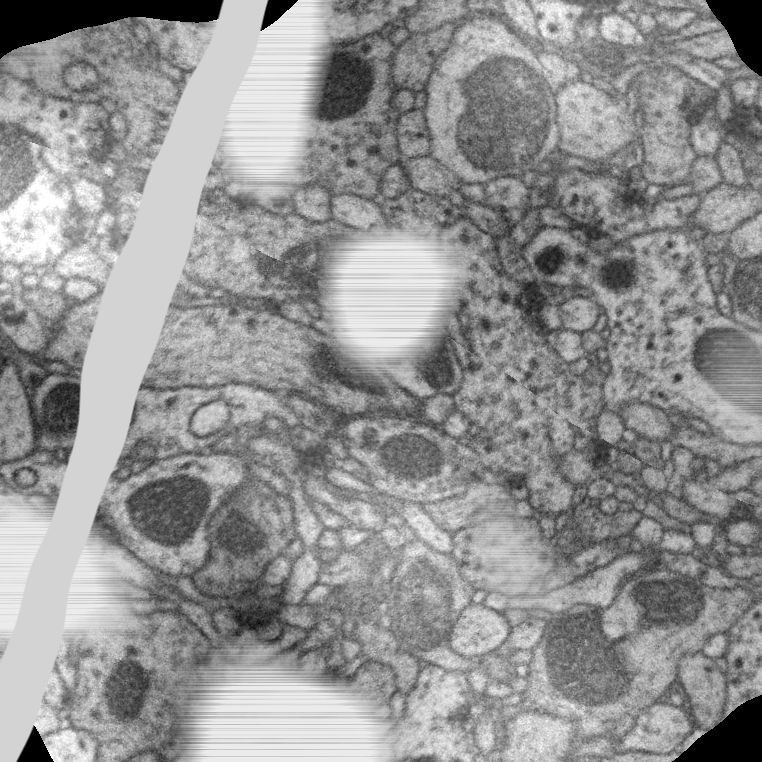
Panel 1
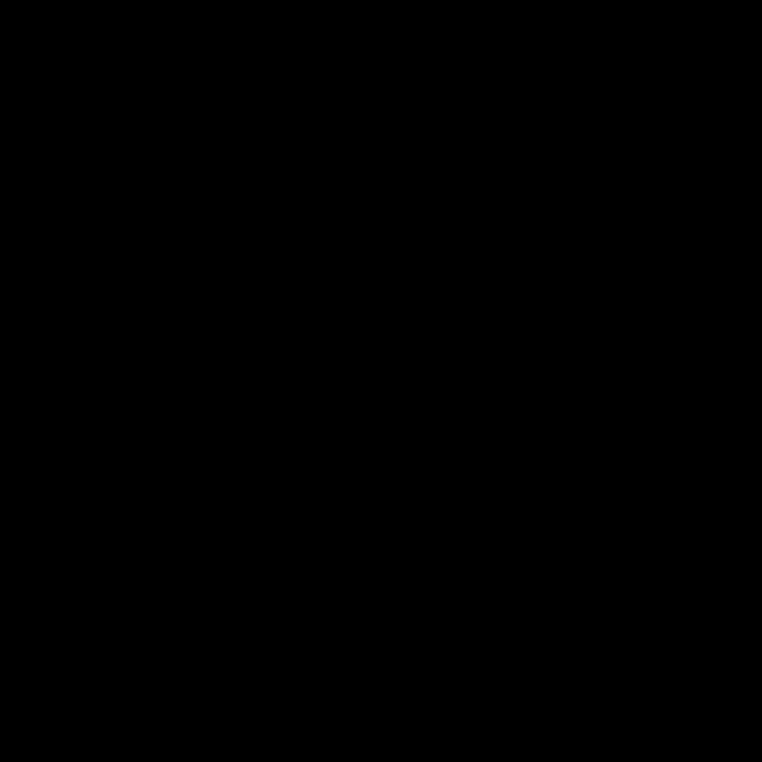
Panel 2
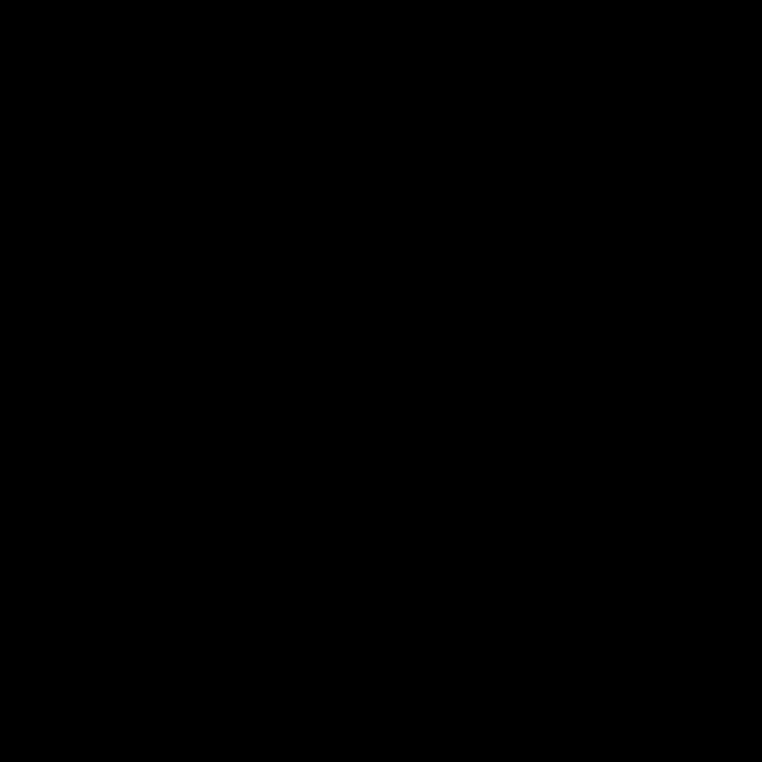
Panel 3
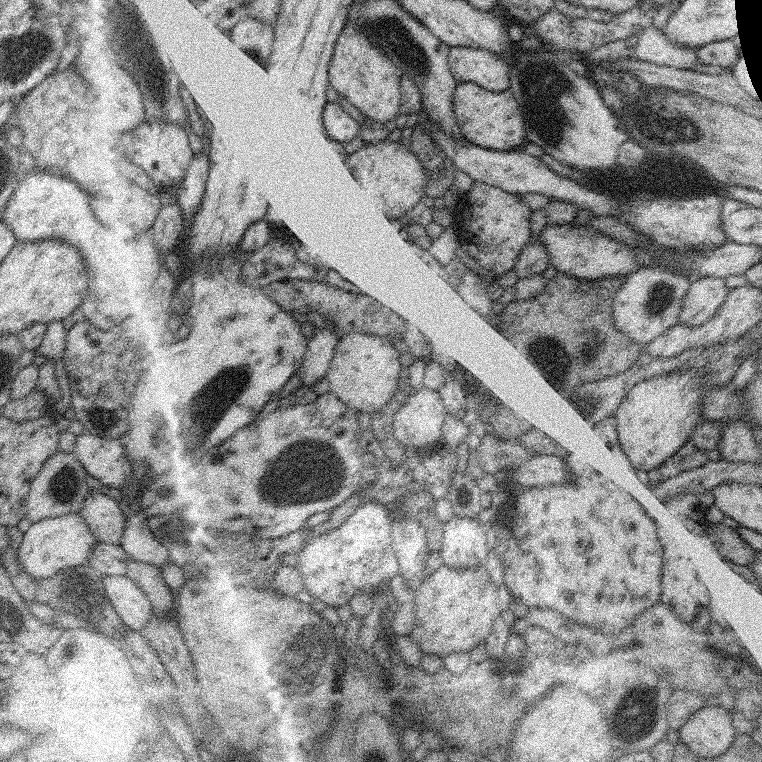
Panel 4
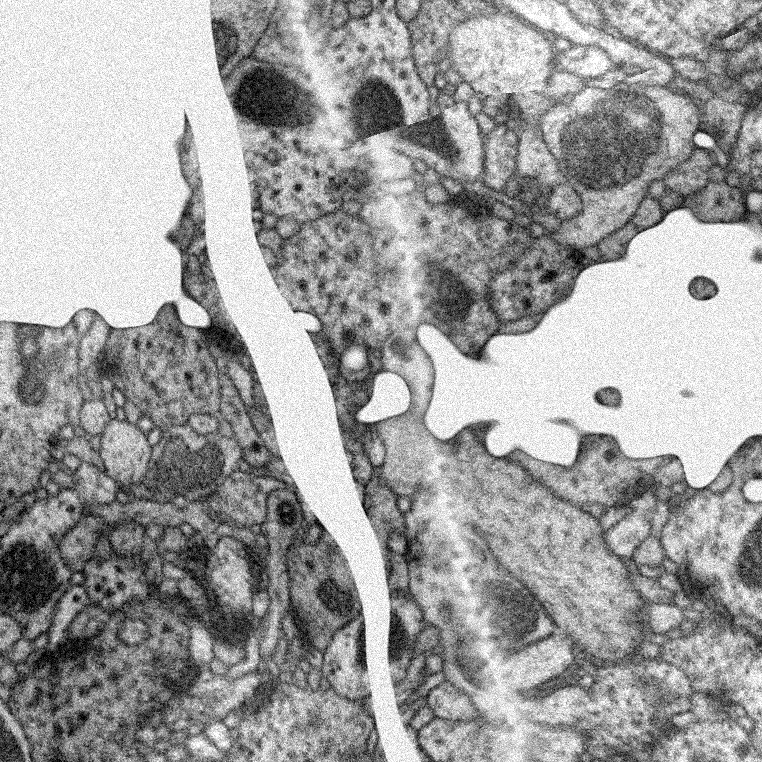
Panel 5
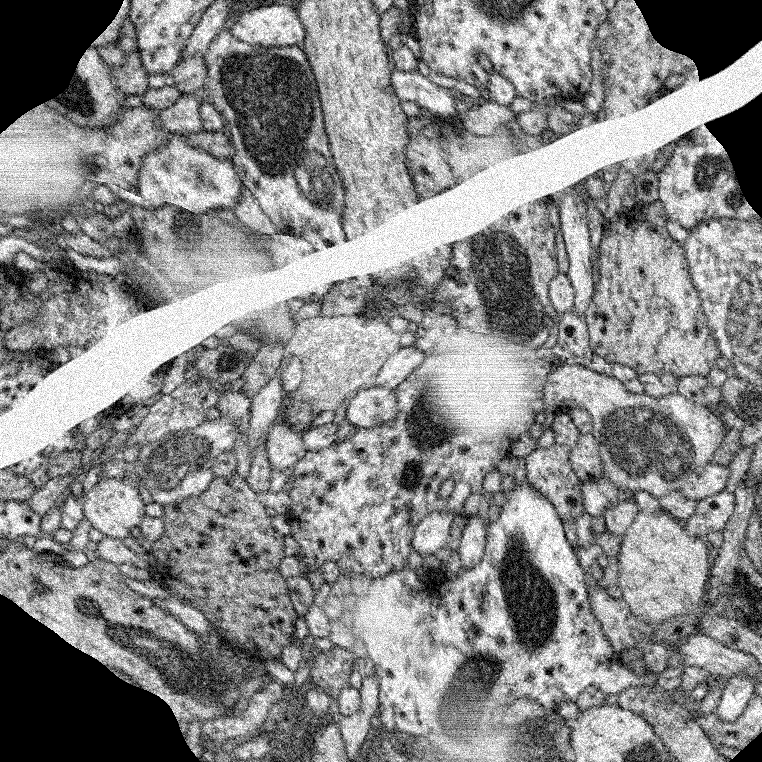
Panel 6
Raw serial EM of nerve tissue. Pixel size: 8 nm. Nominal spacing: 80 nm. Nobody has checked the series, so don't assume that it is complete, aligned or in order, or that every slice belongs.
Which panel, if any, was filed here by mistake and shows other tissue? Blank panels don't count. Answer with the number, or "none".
4

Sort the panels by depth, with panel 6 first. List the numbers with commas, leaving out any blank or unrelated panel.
6, 5, 1

